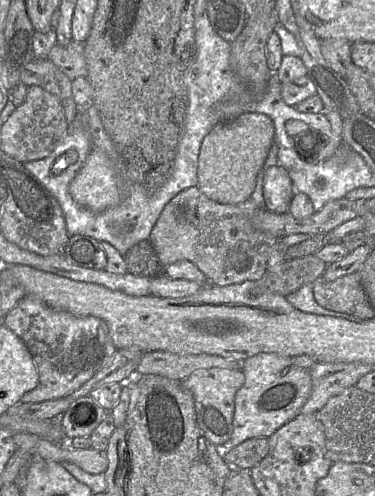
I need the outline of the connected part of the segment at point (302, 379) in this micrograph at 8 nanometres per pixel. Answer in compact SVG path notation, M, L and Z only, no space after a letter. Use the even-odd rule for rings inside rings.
M259 353L242 361L241 370L245 381L235 395L233 433L228 446L221 447L223 453L227 447L234 447L250 438L269 438L281 426L294 419L301 411L311 392L310 371L293 363L292 357L275 353Z

